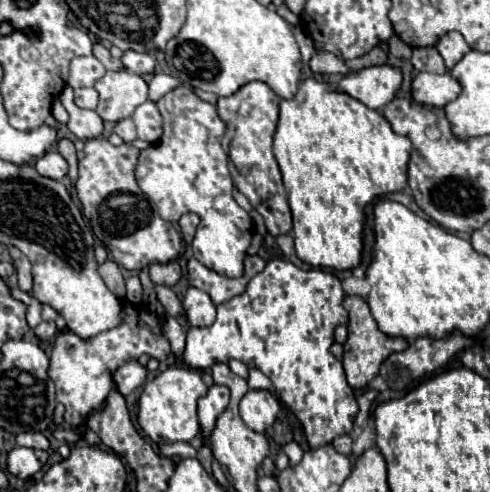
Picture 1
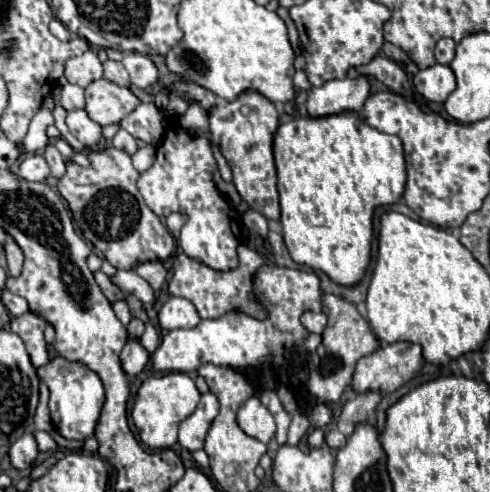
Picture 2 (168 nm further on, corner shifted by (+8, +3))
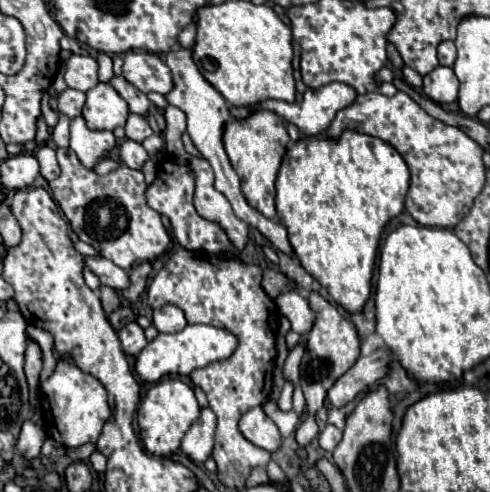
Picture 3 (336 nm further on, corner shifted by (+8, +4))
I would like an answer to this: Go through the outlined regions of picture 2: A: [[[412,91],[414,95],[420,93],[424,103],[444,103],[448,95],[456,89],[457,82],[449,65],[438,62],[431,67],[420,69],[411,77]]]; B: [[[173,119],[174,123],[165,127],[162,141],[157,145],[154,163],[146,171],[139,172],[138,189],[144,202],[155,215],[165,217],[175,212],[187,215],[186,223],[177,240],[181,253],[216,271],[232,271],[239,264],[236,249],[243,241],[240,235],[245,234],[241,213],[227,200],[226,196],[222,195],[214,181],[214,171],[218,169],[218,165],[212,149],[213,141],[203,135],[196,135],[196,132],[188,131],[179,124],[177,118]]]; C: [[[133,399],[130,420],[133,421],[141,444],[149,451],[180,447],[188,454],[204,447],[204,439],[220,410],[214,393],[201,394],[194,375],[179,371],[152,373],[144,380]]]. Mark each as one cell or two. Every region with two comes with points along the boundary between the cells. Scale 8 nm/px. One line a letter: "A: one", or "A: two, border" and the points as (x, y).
A: one
B: one
C: two, border (201, 394), (193, 411), (178, 425), (178, 444)

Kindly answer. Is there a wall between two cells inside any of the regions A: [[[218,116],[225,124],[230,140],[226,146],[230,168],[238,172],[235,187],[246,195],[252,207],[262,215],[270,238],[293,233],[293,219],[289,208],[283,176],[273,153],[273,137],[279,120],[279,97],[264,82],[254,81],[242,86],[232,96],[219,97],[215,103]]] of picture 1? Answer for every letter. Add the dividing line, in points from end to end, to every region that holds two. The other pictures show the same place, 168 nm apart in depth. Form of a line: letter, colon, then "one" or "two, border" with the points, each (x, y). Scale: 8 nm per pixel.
A: one

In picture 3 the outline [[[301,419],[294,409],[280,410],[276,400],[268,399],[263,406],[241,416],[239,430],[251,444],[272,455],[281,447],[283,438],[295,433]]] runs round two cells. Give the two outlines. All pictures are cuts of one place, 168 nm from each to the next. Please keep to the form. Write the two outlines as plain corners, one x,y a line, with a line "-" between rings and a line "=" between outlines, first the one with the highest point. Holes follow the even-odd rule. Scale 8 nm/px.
268,399
261,408
263,408
264,413
274,421
274,424
278,426
280,435
282,435
283,438
293,435
302,419
302,416
298,416
294,409
289,411
280,410
276,400
=
258,406
248,410
239,420
239,430
244,438
257,448
266,450
272,455
282,444
283,436
280,435
278,426

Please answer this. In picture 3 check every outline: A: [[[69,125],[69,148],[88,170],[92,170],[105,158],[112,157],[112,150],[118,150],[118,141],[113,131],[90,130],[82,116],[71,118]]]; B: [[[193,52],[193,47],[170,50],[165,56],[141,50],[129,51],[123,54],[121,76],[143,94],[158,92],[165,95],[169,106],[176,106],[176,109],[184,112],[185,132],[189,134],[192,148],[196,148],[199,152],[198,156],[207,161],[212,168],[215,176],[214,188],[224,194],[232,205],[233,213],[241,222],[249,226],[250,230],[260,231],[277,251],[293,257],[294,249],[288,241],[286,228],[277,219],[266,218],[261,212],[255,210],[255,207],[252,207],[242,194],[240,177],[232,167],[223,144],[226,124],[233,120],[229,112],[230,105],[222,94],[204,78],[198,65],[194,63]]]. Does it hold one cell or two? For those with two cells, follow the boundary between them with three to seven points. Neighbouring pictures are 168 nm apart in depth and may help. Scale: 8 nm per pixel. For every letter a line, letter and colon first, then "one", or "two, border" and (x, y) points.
A: one
B: two, border (164, 56), (164, 62), (170, 70), (173, 82), (171, 89), (164, 94)

